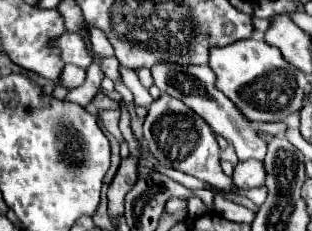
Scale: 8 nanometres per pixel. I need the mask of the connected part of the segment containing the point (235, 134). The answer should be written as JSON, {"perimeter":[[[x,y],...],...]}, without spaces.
{"perimeter":[[[155,66],[155,70],[151,70],[151,74],[155,80],[155,86],[161,92],[167,92],[169,96],[185,102],[213,128],[213,132],[217,136],[223,136],[227,142],[231,142],[235,146],[235,152],[241,162],[245,162],[249,158],[255,158],[255,160],[265,158],[267,142],[259,136],[259,130],[251,124],[251,120],[247,120],[239,112],[239,108],[215,86],[217,76],[209,66]]]}

